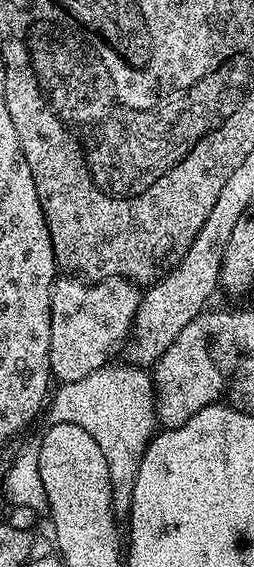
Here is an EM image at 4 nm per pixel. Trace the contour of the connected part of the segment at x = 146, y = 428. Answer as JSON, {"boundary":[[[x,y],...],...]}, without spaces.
{"boundary":[[[128,362],[116,364],[95,370],[79,382],[61,384],[48,401],[47,416],[49,412],[54,424],[75,423],[95,438],[110,470],[114,511],[125,514],[133,497],[139,462],[155,435],[155,393],[153,377],[144,367]]]}

